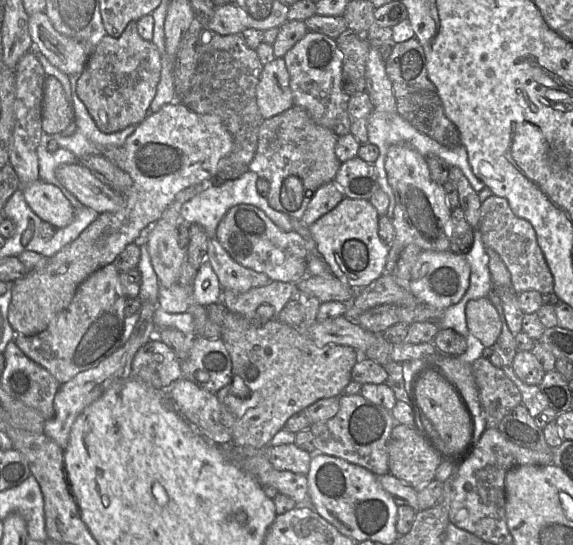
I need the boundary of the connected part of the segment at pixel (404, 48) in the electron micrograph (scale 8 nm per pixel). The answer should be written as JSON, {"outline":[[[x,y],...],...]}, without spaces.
{"outline":[[[417,38],[395,43],[389,58],[385,61],[386,73],[391,81],[398,114],[420,133],[429,136],[439,144],[456,148],[462,145],[459,131],[446,116],[437,89],[427,74],[425,52]]]}

